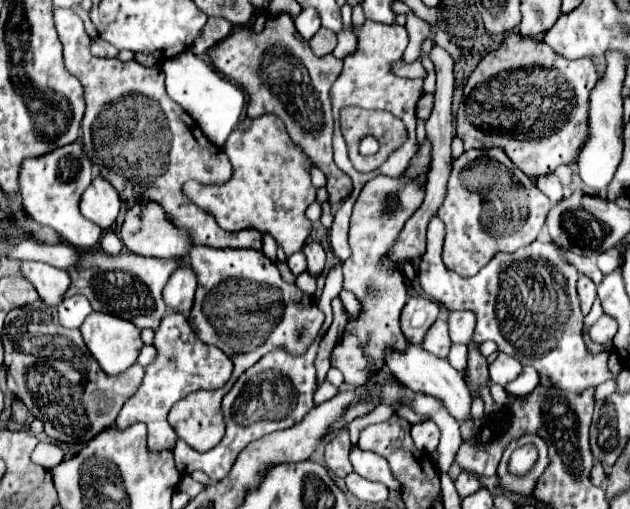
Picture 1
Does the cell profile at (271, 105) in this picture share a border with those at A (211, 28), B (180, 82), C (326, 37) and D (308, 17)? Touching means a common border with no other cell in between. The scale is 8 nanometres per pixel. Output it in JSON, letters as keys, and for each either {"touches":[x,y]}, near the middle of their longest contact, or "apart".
{"A":{"touches":[220,40]},"B":{"touches":[232,81]},"C":{"touches":[315,53]},"D":{"touches":[297,31]}}

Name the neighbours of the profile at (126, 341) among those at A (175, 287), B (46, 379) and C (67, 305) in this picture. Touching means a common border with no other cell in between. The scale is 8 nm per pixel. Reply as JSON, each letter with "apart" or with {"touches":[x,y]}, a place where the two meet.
{"A":"apart","B":{"touches":[97,361]},"C":{"touches":[85,317]}}

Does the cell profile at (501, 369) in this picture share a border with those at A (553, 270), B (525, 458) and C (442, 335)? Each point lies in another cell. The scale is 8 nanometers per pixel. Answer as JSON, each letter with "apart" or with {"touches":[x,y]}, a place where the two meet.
{"A":{"touches":[512,357]},"B":"apart","C":"apart"}

